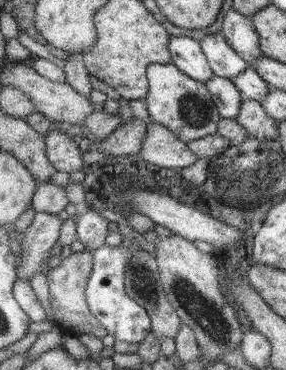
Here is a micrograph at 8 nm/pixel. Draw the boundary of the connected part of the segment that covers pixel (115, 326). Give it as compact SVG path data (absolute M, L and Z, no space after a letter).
M123 239L119 246L103 244L93 251L94 266L87 284L87 303L91 313L116 340L129 343L143 341L152 331L152 321L144 307L131 299L125 291L125 266L133 254L142 246L135 239Z

